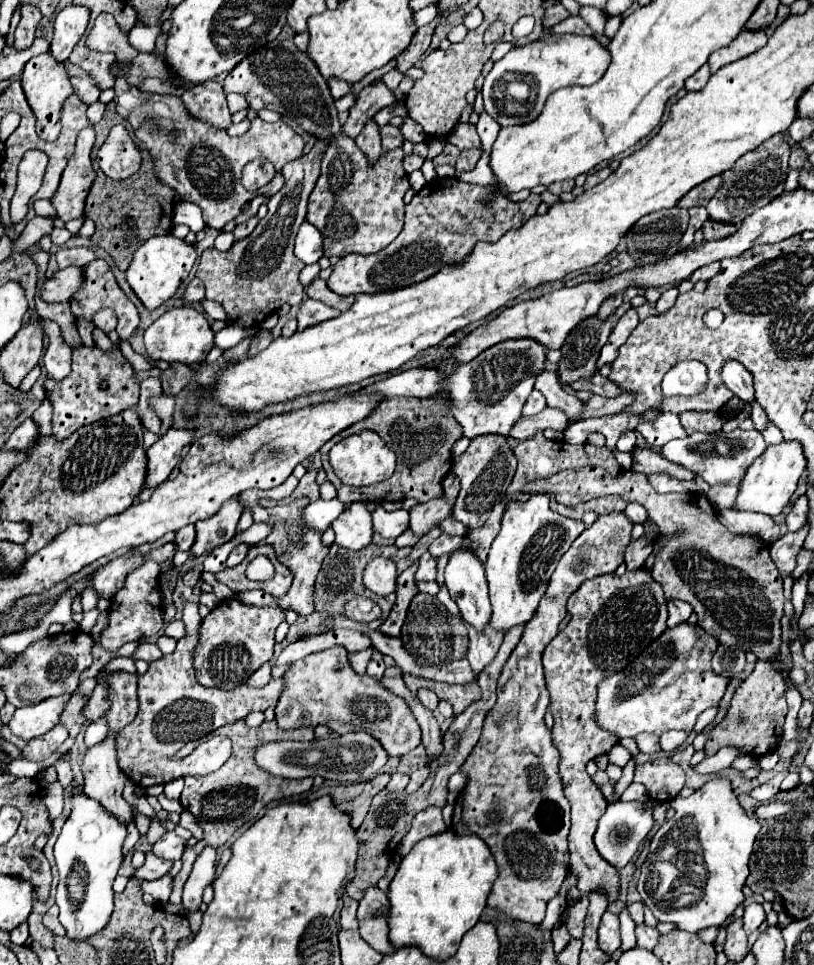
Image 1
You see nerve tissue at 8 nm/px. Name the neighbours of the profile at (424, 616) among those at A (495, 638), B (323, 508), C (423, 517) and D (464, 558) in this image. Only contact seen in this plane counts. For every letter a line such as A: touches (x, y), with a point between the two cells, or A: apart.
A: touches (468, 641)
B: apart
C: apart
D: touches (463, 620)

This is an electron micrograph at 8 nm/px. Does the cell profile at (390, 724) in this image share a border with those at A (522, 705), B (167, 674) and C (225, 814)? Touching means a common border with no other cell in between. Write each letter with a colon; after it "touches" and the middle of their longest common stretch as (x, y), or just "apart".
A: apart
B: touches (281, 690)
C: touches (291, 728)

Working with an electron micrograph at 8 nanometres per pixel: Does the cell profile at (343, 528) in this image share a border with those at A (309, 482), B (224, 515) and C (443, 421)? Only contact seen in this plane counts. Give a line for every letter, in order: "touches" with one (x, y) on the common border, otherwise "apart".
A: apart
B: apart
C: touches (357, 502)

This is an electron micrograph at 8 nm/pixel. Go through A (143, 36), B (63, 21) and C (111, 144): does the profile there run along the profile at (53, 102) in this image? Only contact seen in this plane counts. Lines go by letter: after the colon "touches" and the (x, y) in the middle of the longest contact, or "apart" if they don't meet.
A: apart
B: touches (55, 58)
C: apart

